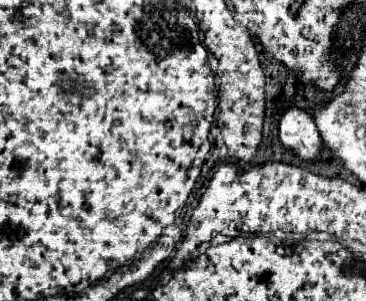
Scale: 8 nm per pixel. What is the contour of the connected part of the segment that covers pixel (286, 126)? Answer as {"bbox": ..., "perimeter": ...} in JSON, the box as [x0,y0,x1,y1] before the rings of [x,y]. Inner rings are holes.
{"bbox":[278,106,320,160],"perimeter":[[[292,106],[278,124],[278,138],[286,150],[292,150],[302,160],[320,156],[320,134],[308,112]]]}

